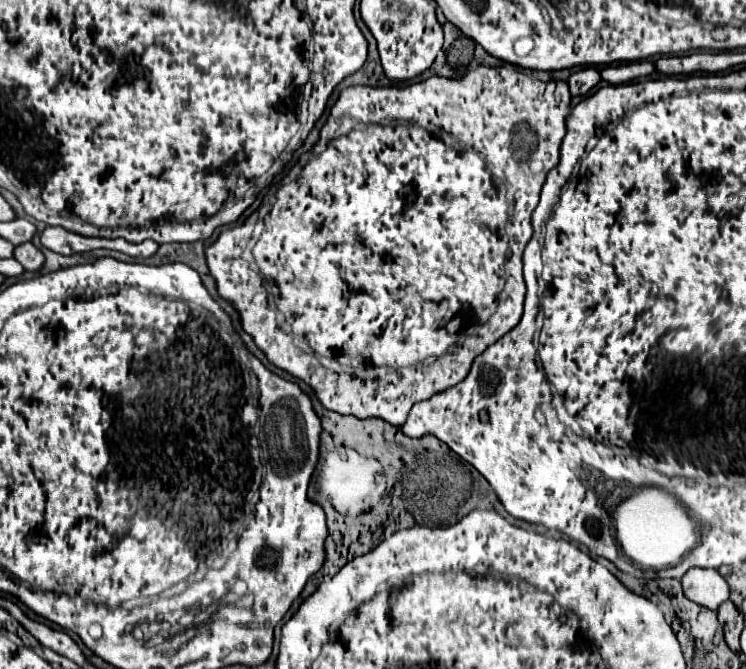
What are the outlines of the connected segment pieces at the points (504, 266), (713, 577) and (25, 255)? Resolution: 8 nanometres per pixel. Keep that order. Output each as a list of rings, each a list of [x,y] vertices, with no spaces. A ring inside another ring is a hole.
[[[477,67],[461,79],[429,77],[427,81],[413,83],[407,87],[359,85],[343,89],[337,103],[331,107],[331,115],[320,132],[322,144],[329,143],[327,149],[319,147],[320,151],[315,152],[313,148],[305,156],[305,159],[311,160],[313,153],[313,161],[309,161],[307,165],[295,164],[283,177],[283,181],[271,187],[260,207],[245,221],[245,225],[223,231],[219,239],[205,251],[207,265],[217,281],[219,295],[223,299],[229,299],[239,309],[243,329],[255,339],[255,345],[267,355],[267,359],[279,369],[285,369],[287,373],[311,385],[319,401],[327,409],[337,411],[341,415],[355,415],[361,419],[381,417],[383,421],[401,427],[413,403],[423,401],[425,397],[431,397],[459,383],[469,373],[471,361],[487,345],[495,343],[503,333],[507,333],[511,327],[519,323],[526,294],[522,255],[527,241],[531,239],[531,213],[537,207],[539,191],[545,183],[547,171],[559,163],[559,145],[565,135],[565,115],[569,115],[569,101],[571,93],[567,81],[543,83],[511,67]],[[258,221],[265,223],[265,229],[263,228],[259,241],[253,241],[253,230]],[[247,245],[251,251],[253,249],[250,260],[243,256],[243,253],[247,252]],[[298,335],[305,335],[305,341],[311,347],[311,351],[305,351],[296,343]],[[313,351],[323,357],[333,357],[343,365],[351,365],[353,373],[339,373],[327,369]]]
[[[689,569],[683,579],[683,593],[697,605],[707,609],[717,609],[729,599],[729,585],[717,569]]]
[[[21,243],[15,247],[13,257],[27,269],[27,271],[37,271],[43,265],[43,253],[33,245],[33,243]]]

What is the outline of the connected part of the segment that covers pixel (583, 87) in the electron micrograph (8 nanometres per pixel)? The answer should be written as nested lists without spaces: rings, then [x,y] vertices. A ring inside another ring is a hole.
[[[593,67],[581,69],[571,75],[571,93],[573,95],[585,95],[589,89],[593,89],[599,83],[599,71]]]

